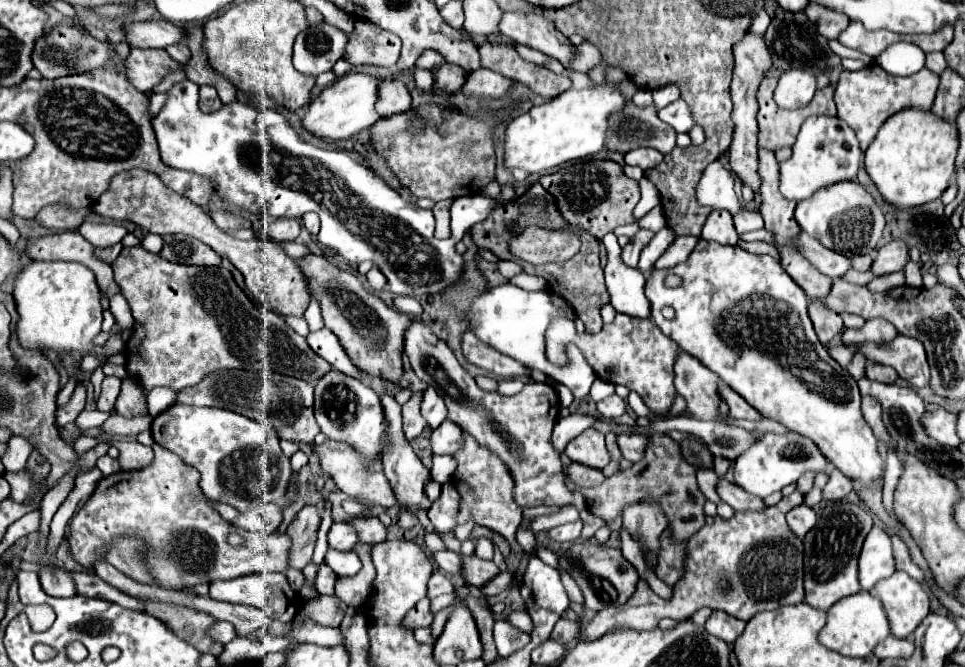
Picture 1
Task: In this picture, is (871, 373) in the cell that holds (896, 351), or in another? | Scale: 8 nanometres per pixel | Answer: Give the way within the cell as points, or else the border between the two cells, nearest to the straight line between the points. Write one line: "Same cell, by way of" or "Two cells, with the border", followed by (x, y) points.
Two cells, with the border (868, 361), (873, 361), (877, 364), (884, 364), (893, 367), (897, 371), (899, 378)

